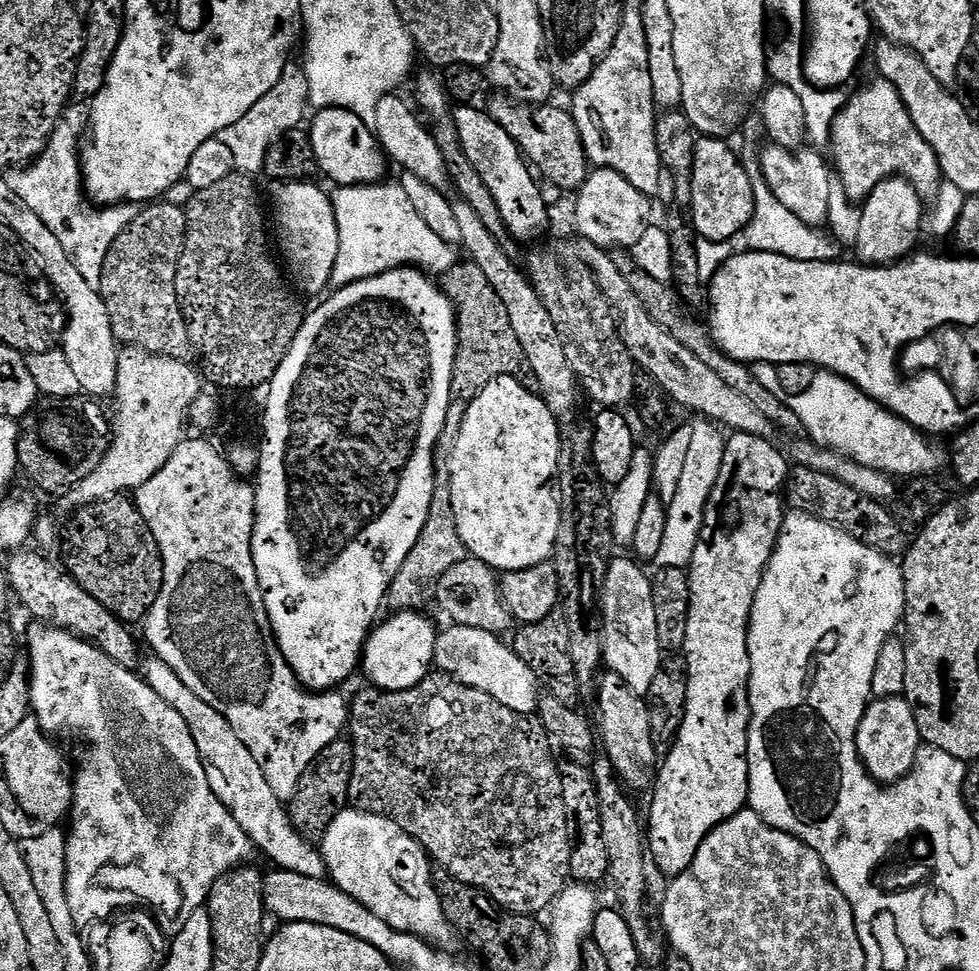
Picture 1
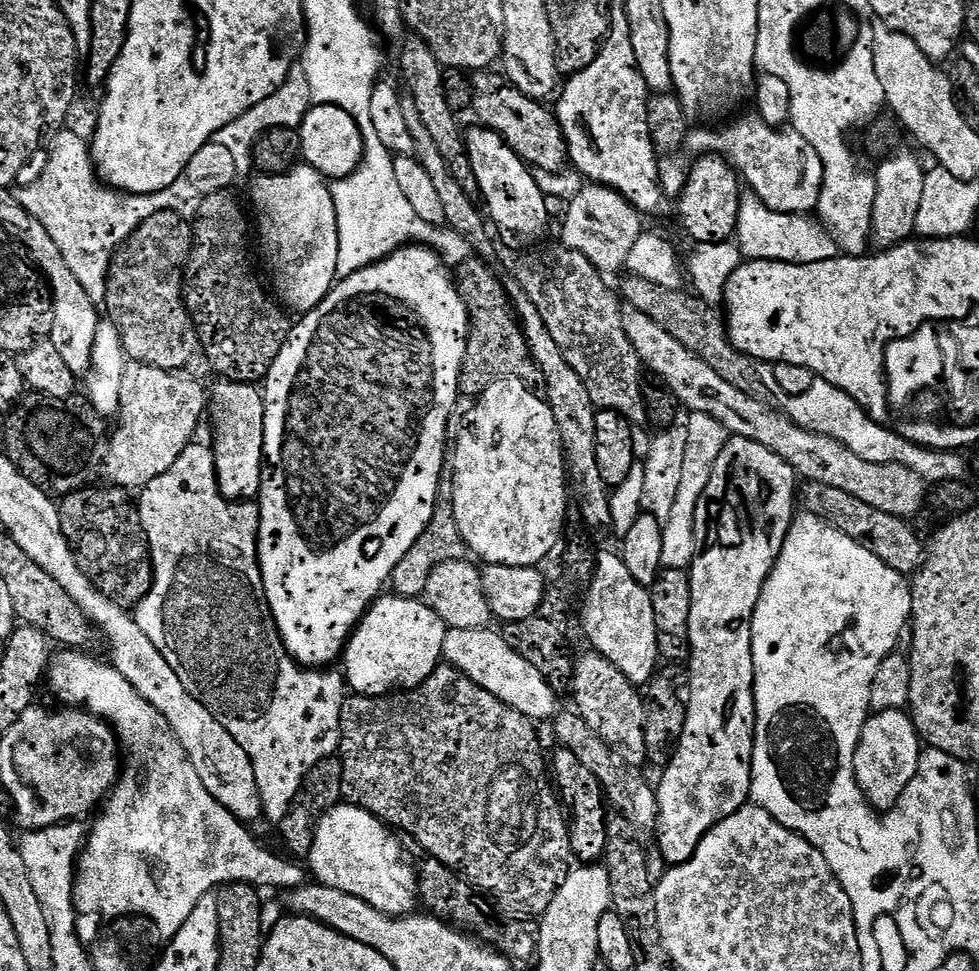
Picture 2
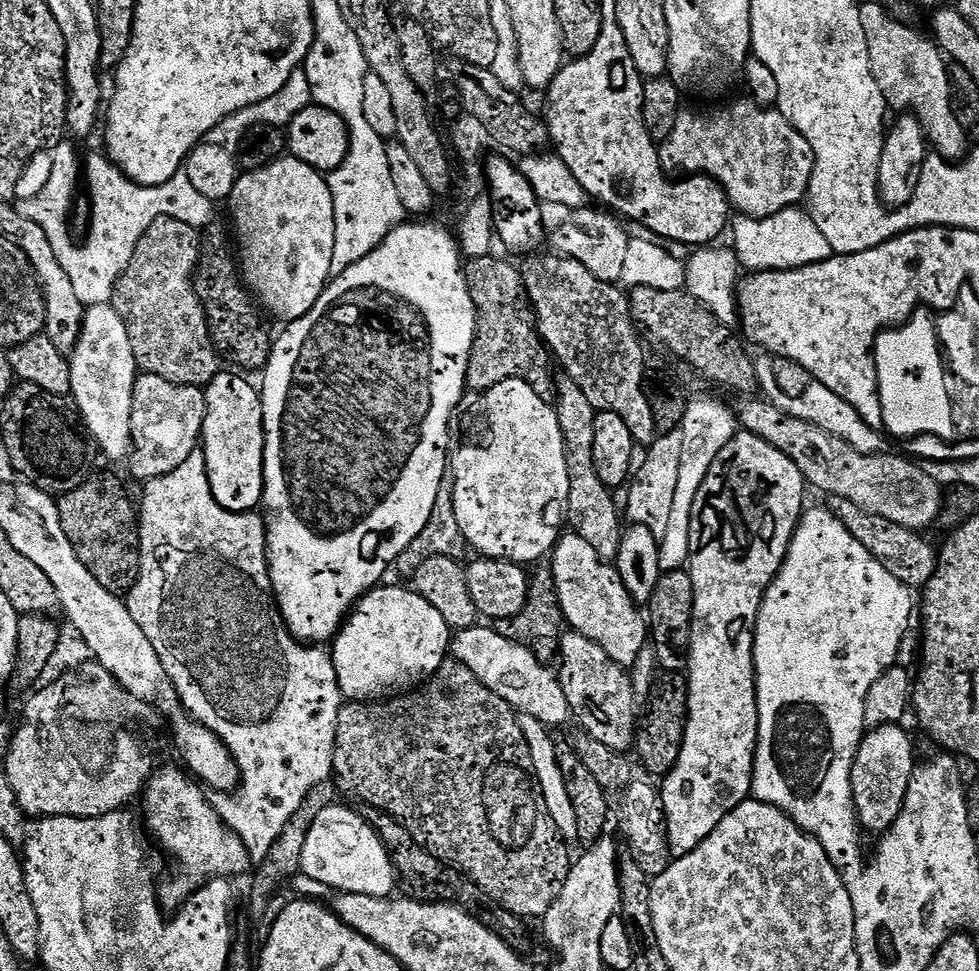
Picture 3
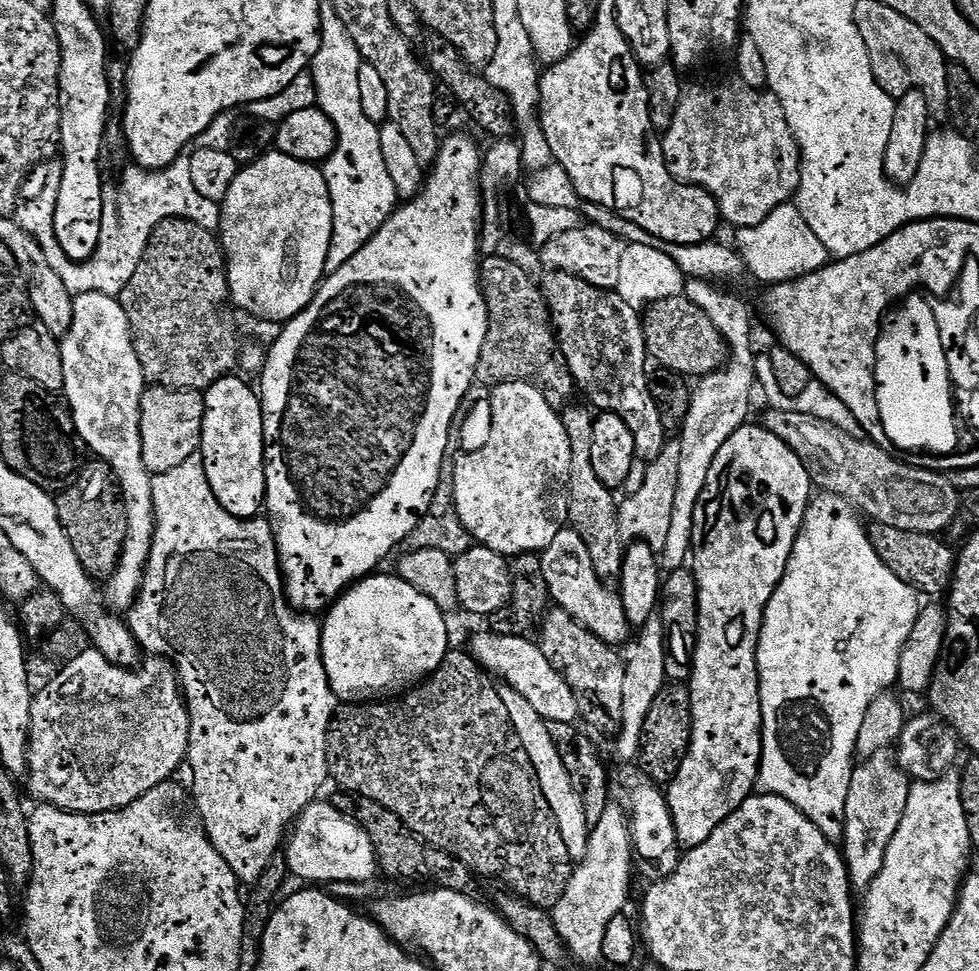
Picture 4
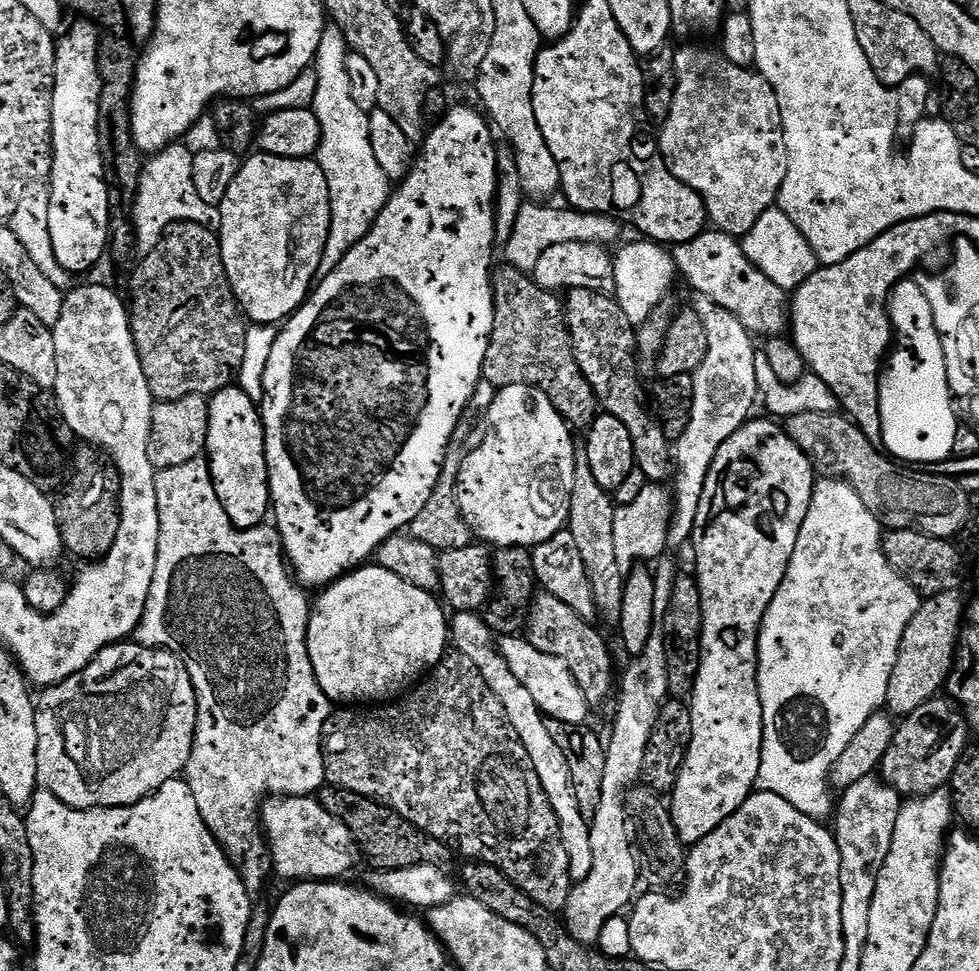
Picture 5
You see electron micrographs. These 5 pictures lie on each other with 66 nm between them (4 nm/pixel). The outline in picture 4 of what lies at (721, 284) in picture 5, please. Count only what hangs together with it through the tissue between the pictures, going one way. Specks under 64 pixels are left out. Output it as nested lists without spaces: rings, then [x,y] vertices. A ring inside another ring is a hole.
[[[553,162],[547,165],[542,171],[531,175],[531,182],[528,186],[527,201],[538,206],[565,207],[566,210],[581,210],[583,217],[596,228],[604,229],[607,233],[614,234],[627,245],[636,244],[640,246],[653,247],[654,250],[661,250],[672,258],[675,264],[691,279],[702,279],[711,282],[722,282],[720,280],[730,280],[745,273],[744,260],[731,245],[716,244],[711,240],[702,244],[678,244],[668,243],[665,239],[656,238],[652,234],[647,234],[646,230],[640,228],[630,220],[617,214],[614,210],[606,208],[604,205],[596,205],[584,202],[576,192],[572,180],[570,180],[566,170],[559,164]]]

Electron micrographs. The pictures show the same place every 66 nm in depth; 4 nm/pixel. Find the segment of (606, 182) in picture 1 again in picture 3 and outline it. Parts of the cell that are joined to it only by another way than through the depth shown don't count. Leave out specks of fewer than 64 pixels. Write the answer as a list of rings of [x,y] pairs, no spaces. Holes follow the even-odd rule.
[[[585,206],[575,209],[570,222],[566,222],[566,226],[562,226],[557,232],[551,233],[551,251],[568,256],[574,262],[582,262],[582,266],[586,266],[586,270],[590,270],[594,278],[607,284],[616,284],[622,281],[622,265],[626,262],[629,242],[628,229],[611,211],[596,208]]]

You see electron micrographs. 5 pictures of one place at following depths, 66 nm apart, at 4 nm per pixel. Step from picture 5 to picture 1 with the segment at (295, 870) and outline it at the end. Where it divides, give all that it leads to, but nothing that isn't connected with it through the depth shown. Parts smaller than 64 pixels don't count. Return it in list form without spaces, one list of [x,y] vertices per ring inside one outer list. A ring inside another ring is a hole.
[[[342,811],[338,818],[334,818],[334,822],[330,822],[322,837],[322,851],[331,883],[350,894],[350,898],[362,902],[366,910],[378,914],[378,918],[382,918],[386,926],[399,932],[409,932],[419,940],[426,940],[437,946],[448,946],[454,940],[452,927],[448,924],[446,914],[442,914],[442,904],[434,883],[433,861],[422,845],[413,836],[408,836],[402,826],[398,826],[398,822],[373,812]]]

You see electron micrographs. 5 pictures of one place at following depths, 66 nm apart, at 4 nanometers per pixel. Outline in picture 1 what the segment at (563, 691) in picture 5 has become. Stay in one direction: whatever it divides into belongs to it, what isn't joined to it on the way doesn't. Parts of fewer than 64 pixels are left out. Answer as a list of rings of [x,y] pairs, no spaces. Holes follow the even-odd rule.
[[[452,624],[437,635],[435,667],[474,690],[482,690],[482,694],[490,694],[490,698],[502,702],[502,706],[510,706],[510,710],[532,716],[542,695],[536,675],[522,657],[500,640],[503,639],[497,633]]]

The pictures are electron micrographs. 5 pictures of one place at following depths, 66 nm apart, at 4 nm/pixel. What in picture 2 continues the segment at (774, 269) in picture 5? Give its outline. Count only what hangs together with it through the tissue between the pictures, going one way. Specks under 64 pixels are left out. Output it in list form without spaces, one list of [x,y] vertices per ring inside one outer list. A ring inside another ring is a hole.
[[[755,198],[745,199],[741,203],[734,240],[739,245],[744,260],[809,264],[834,260],[841,255],[840,247],[819,219],[808,214],[772,212],[761,200]]]

